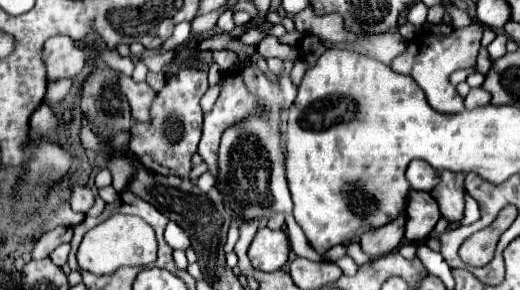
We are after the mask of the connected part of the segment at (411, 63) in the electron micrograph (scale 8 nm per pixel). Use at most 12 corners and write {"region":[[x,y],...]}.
{"region":[[482,26],[424,32],[392,60],[438,112],[462,112],[450,74],[476,66]]}

